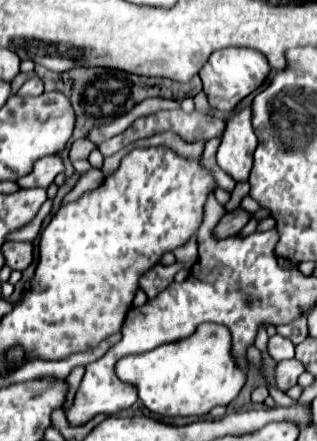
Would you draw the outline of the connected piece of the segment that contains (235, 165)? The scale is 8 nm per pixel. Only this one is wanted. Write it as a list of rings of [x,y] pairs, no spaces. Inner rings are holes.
[[[251,108],[237,110],[225,126],[221,146],[217,150],[217,164],[237,182],[249,178],[253,164],[253,152],[257,148],[257,136],[251,126]]]

